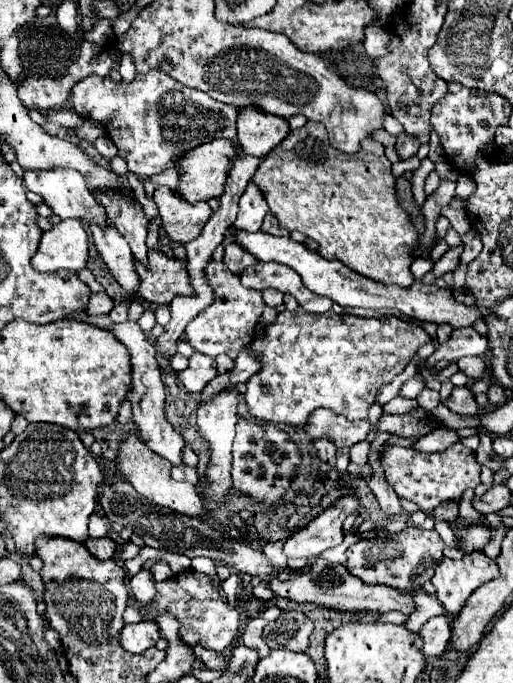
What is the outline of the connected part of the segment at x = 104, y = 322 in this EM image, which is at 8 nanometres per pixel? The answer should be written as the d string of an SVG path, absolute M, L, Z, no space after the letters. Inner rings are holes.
M86 310L74 314L80 320L86 320L98 328L106 328L112 330L112 334L130 350L132 354L132 392L128 392L128 400L132 402L132 420L138 424L140 428L140 436L146 442L146 446L150 450L154 450L158 456L166 458L172 466L182 466L182 450L184 450L184 440L182 436L166 422L164 418L164 386L160 380L160 368L156 362L156 348L146 340L142 328L136 322L124 322L124 324L112 324L108 314L102 316L90 316Z

